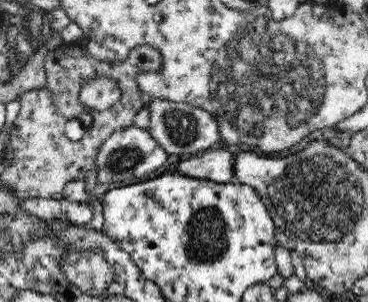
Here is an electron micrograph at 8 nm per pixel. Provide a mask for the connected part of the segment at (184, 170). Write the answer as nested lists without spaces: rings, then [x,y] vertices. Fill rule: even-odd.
[[[225,148],[210,149],[196,156],[182,157],[175,172],[183,177],[219,183],[233,183],[234,151]]]

